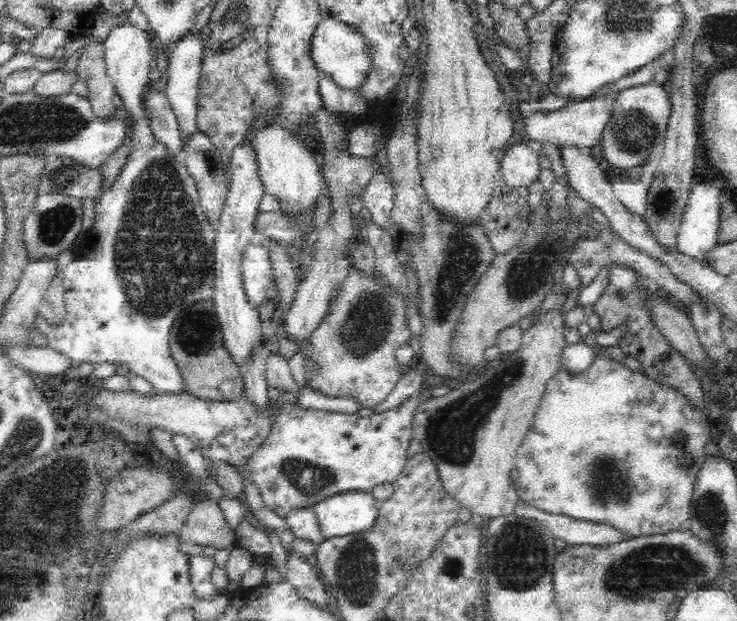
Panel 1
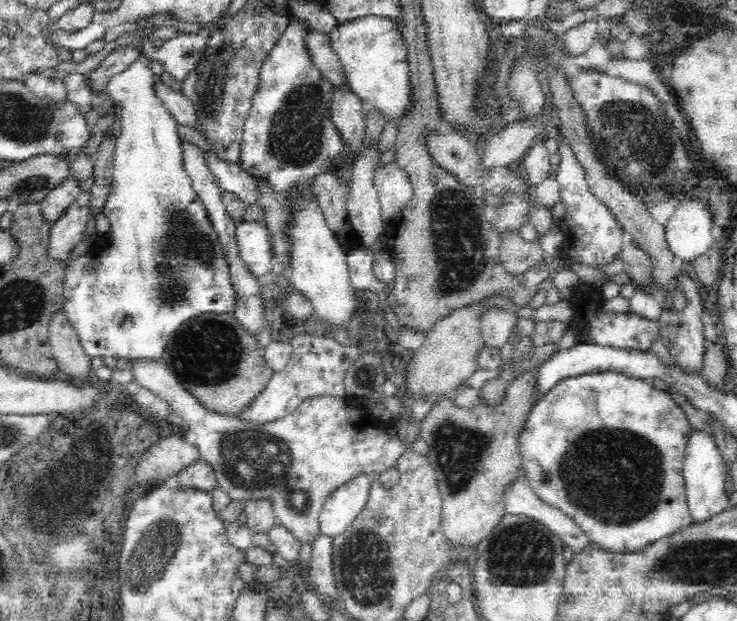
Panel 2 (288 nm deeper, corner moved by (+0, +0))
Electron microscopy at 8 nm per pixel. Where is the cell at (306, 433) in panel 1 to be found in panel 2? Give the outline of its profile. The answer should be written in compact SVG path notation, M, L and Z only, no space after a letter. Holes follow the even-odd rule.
M134 360L130 362L134 368L134 382L152 392L156 398L166 402L174 414L178 414L186 422L186 442L198 448L200 462L208 462L216 474L218 486L232 498L232 502L246 502L246 500L266 500L274 506L276 524L284 526L300 544L314 544L320 532L320 512L324 502L330 498L334 490L342 484L354 480L358 474L372 474L380 478L384 472L398 466L400 456L408 450L400 438L390 438L390 422L372 416L372 412L358 404L356 396L346 398L312 398L300 404L296 412L286 418L274 420L270 424L258 424L248 420L238 420L234 416L216 414L214 410L206 408L188 390L184 390L174 374L166 368L162 360Z

